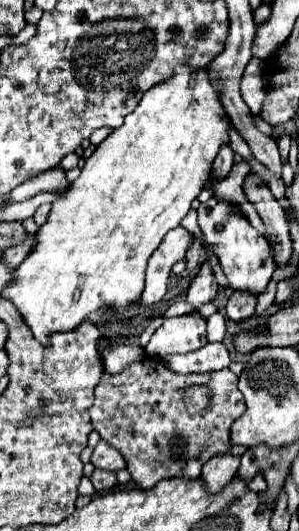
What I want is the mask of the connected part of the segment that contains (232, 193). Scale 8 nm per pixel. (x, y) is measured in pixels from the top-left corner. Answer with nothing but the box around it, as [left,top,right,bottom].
[209,161,269,237]

